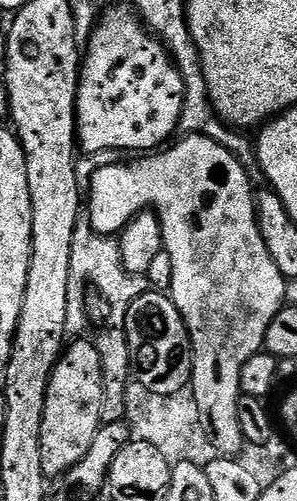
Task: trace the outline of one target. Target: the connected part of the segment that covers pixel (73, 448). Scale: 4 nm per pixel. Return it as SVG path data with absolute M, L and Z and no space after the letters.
M75 339L65 345L62 357L50 375L44 402L44 426L40 426L40 462L48 478L61 478L88 454L92 438L104 423L102 406L106 401L106 386L102 375L101 355L93 339Z

